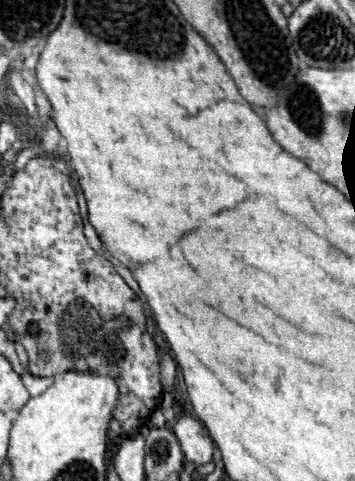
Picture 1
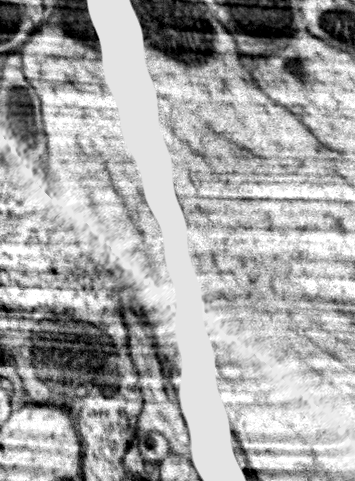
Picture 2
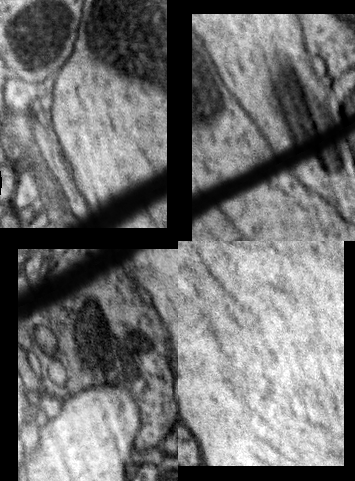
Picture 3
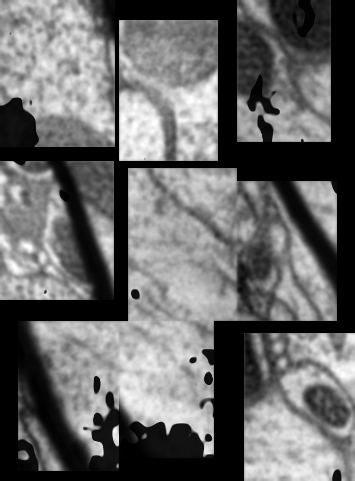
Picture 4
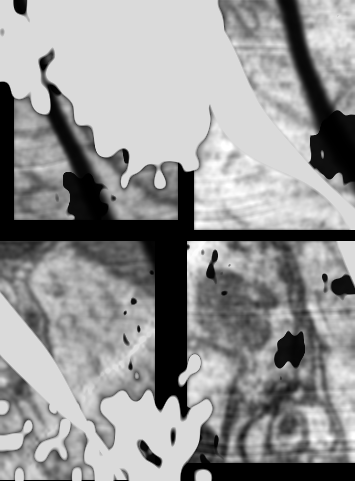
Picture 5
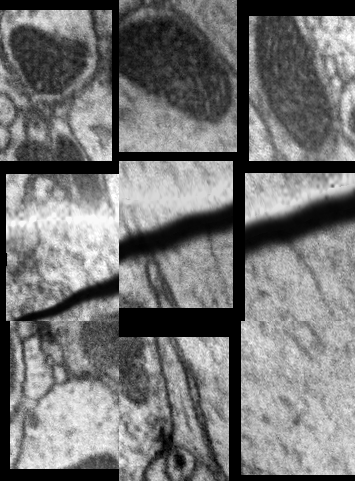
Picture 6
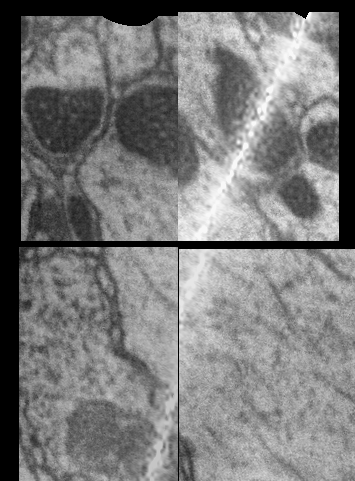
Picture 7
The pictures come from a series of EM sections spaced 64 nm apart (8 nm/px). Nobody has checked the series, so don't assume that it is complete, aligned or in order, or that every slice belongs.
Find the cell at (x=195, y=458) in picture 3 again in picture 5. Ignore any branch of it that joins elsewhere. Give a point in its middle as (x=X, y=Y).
(x=321, y=438)

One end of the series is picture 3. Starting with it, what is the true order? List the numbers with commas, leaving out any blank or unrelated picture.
3, 1, 5, 7, 6, 2, 4

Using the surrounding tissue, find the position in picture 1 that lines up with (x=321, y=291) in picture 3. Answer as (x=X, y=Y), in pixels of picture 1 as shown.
(x=335, y=283)

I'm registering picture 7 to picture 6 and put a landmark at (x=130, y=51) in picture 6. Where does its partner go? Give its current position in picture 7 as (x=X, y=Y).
(x=131, y=124)

